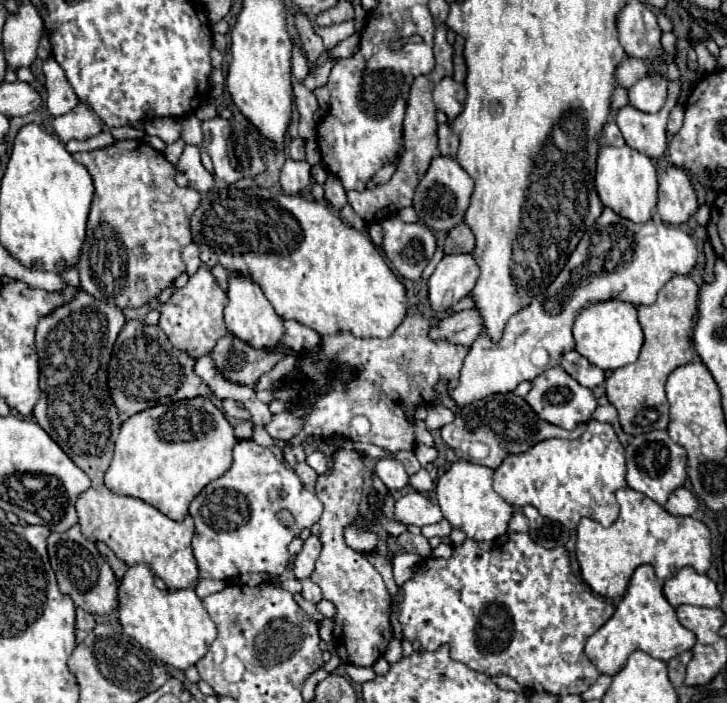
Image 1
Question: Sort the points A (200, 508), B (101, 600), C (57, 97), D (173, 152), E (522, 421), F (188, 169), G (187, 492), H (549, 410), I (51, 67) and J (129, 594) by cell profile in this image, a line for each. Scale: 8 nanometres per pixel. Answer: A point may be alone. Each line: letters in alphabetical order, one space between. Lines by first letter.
A
B
C I
D
E
F
G
H
J

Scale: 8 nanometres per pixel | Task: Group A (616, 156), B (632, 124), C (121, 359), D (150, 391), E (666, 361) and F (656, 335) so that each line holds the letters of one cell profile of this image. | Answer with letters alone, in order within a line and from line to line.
A
B
C D
E F

